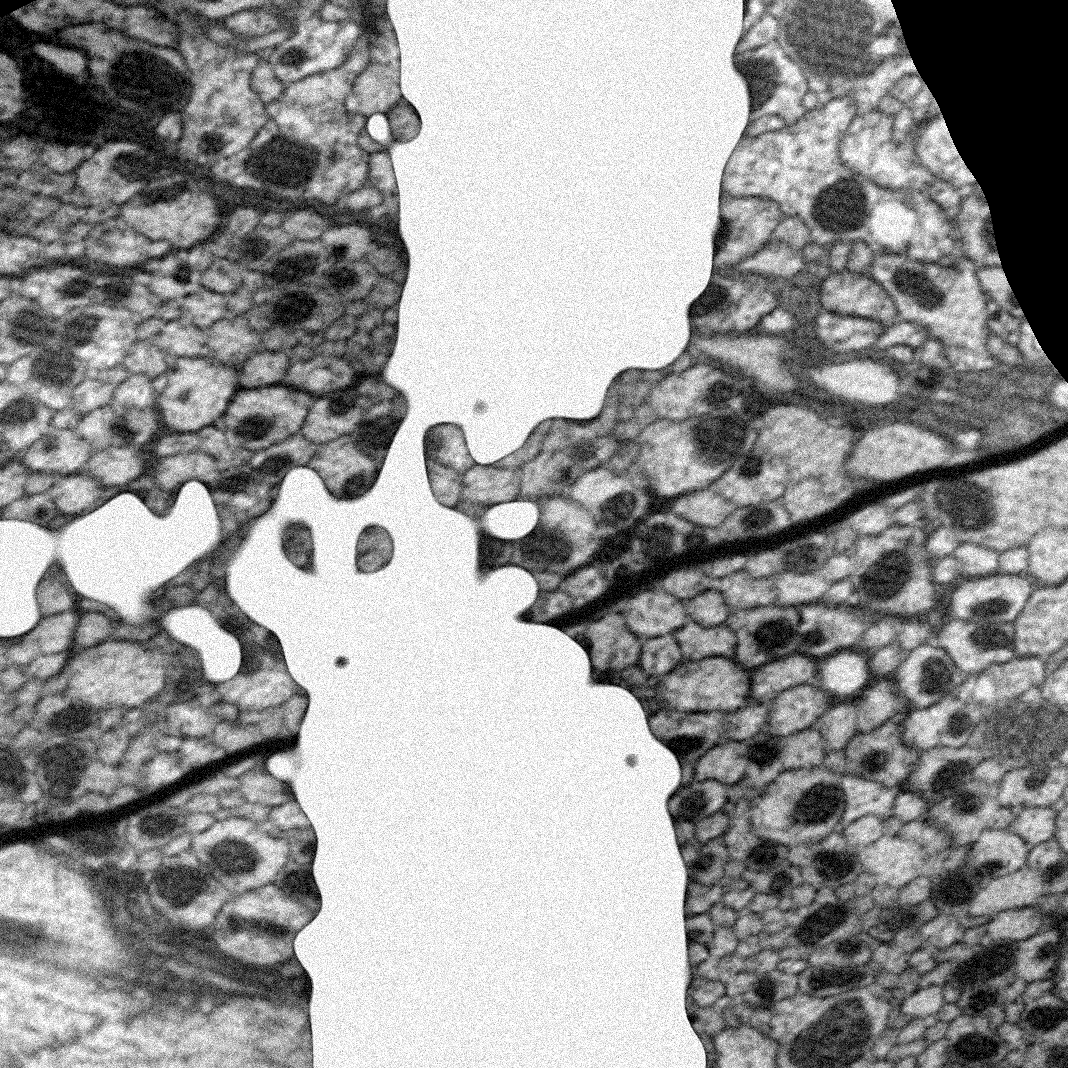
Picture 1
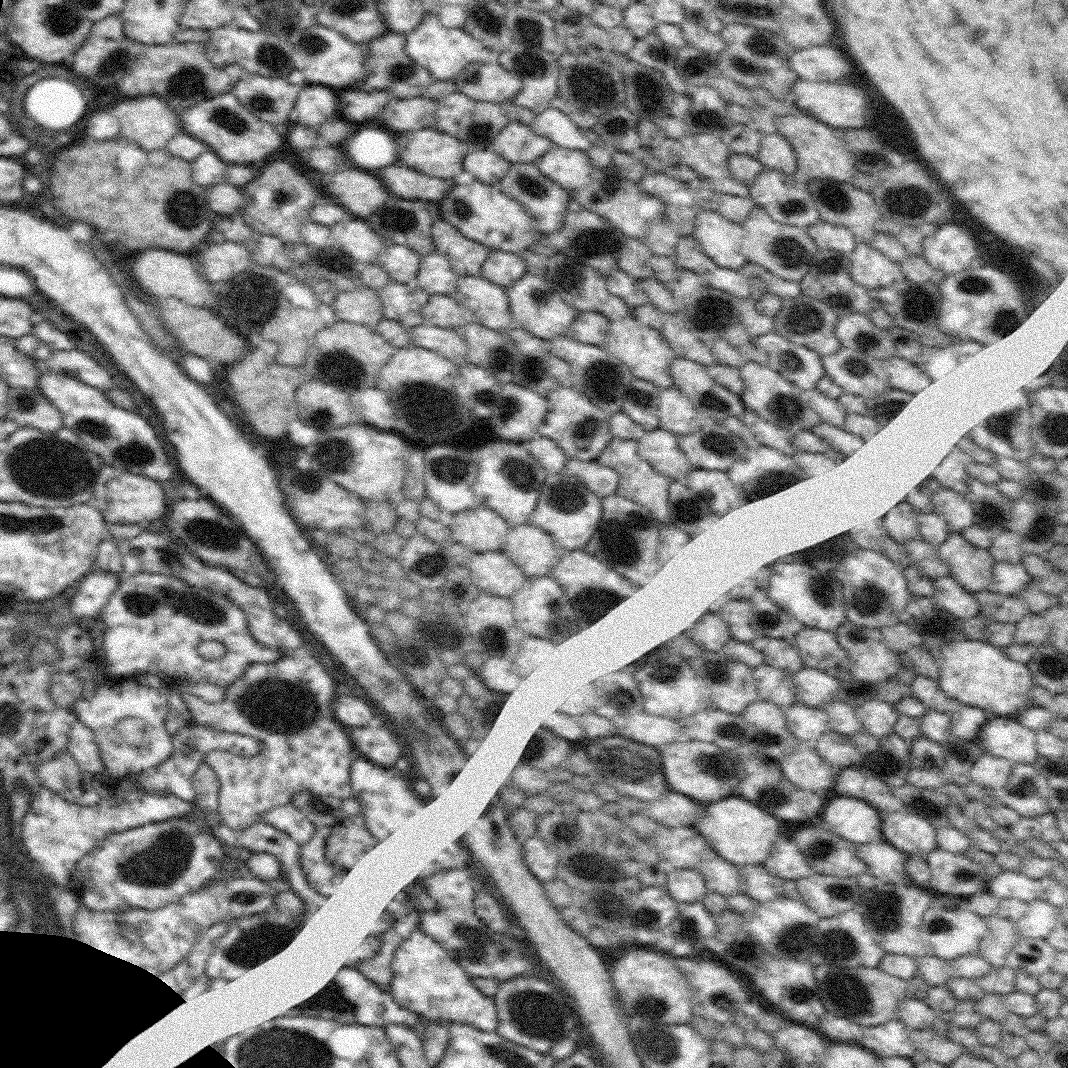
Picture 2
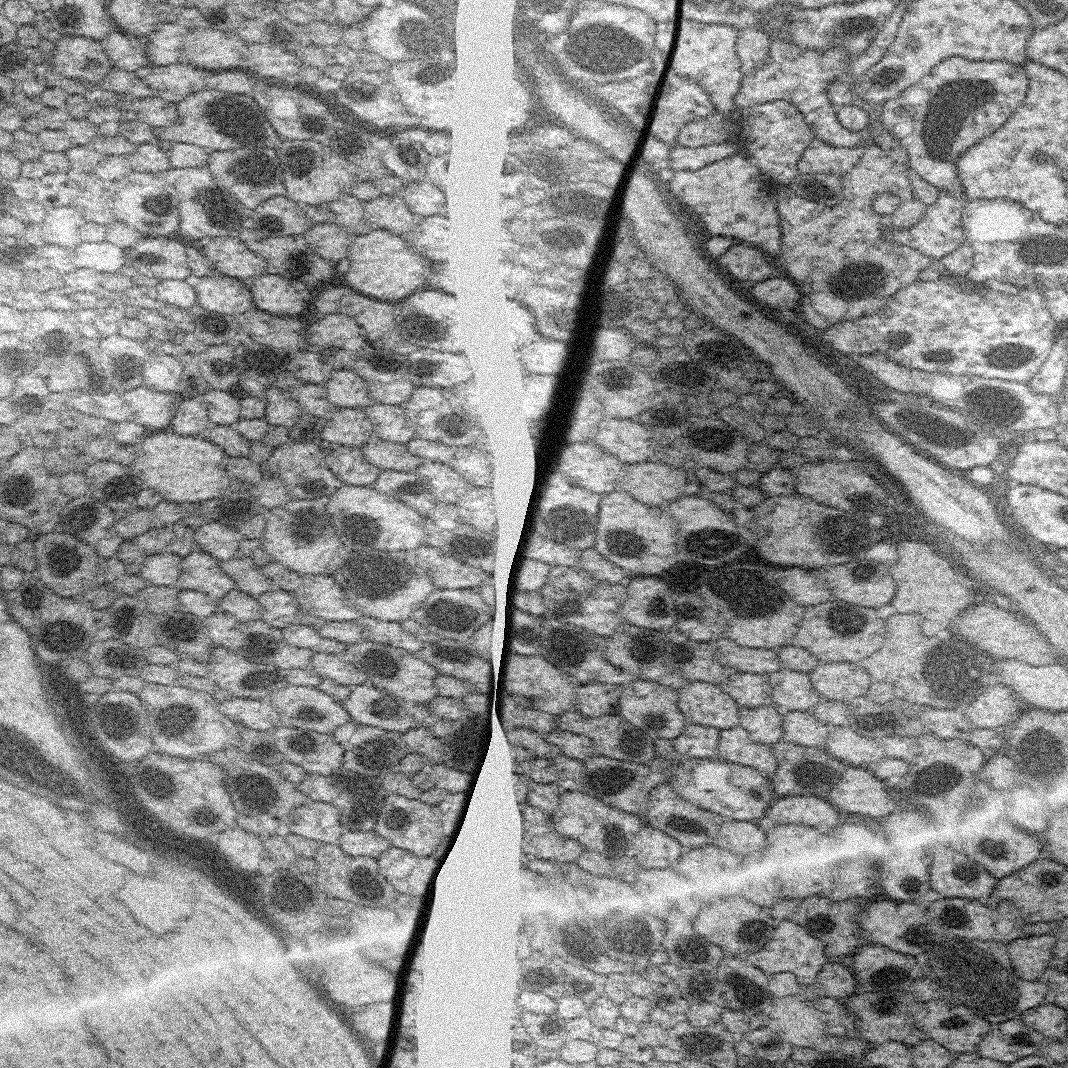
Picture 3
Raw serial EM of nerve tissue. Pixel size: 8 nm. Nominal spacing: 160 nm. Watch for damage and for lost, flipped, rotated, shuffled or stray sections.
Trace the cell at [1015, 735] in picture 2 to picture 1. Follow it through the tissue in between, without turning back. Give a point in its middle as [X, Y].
[53, 634]

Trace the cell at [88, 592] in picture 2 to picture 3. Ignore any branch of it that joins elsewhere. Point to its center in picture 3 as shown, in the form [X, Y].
[1050, 379]

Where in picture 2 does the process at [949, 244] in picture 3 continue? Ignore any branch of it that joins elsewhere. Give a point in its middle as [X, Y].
[174, 777]

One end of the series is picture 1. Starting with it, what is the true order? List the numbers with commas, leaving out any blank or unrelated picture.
1, 3, 2

